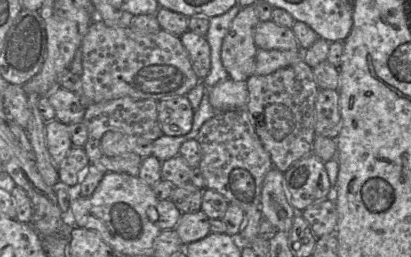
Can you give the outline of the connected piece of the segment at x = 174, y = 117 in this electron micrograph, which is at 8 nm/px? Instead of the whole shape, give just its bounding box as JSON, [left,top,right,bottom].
[157,95,194,136]

